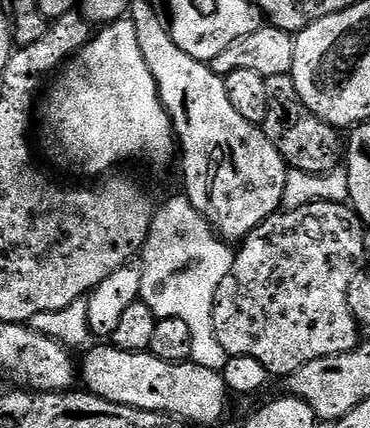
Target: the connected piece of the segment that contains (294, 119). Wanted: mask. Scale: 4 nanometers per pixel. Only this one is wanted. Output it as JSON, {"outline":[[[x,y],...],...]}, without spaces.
{"outline":[[[292,74],[267,79],[267,117],[263,130],[271,145],[294,171],[325,175],[338,170],[343,159],[343,143],[337,140],[338,128],[323,122],[299,97]]]}

